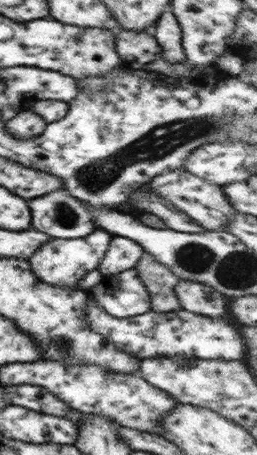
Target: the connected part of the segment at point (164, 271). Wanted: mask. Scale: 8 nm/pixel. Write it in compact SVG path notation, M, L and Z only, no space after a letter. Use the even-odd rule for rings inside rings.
M144 251L134 268L149 292L151 310L169 313L182 309L174 290L180 279L166 265Z

